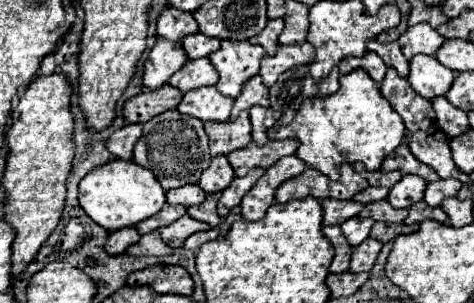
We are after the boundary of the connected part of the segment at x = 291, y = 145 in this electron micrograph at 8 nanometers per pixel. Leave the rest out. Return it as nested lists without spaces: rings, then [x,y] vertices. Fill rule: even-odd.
[[[285,139],[285,141],[267,141],[263,147],[257,147],[255,143],[249,143],[245,149],[233,151],[227,155],[231,167],[235,169],[237,177],[243,177],[253,167],[269,169],[285,155],[295,155],[297,151],[297,139]]]

